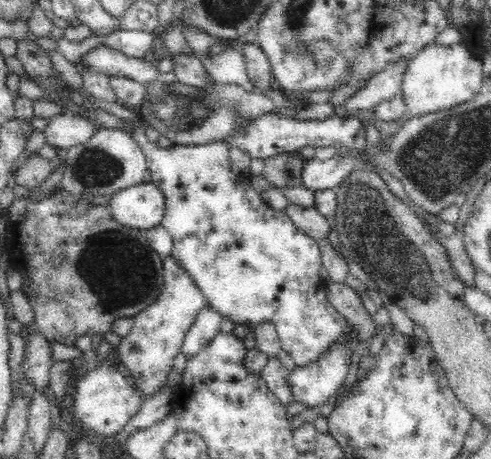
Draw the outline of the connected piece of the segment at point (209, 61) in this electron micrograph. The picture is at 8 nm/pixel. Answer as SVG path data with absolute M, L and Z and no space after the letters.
M224 46L220 53L210 52L202 57L202 62L206 68L206 74L214 80L214 83L235 83L246 91L254 91L255 87L247 76L242 51Z

